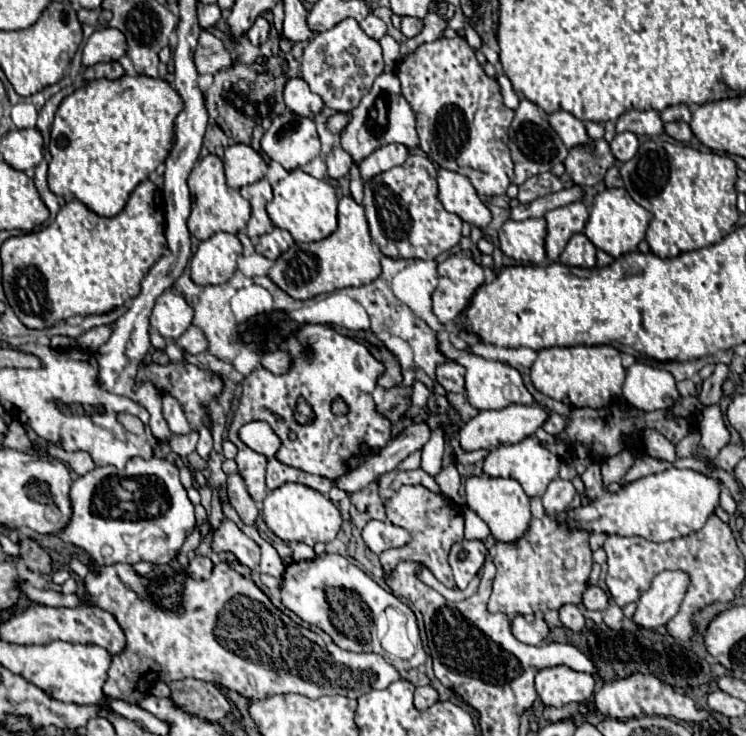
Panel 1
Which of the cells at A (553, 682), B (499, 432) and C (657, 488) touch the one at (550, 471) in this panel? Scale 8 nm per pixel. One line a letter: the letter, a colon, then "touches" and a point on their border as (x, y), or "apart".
A: apart
B: touches (511, 443)
C: apart

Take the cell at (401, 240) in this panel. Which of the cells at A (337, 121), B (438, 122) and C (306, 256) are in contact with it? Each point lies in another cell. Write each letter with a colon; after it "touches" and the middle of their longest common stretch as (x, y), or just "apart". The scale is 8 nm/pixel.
A: apart
B: touches (431, 160)
C: touches (369, 230)

